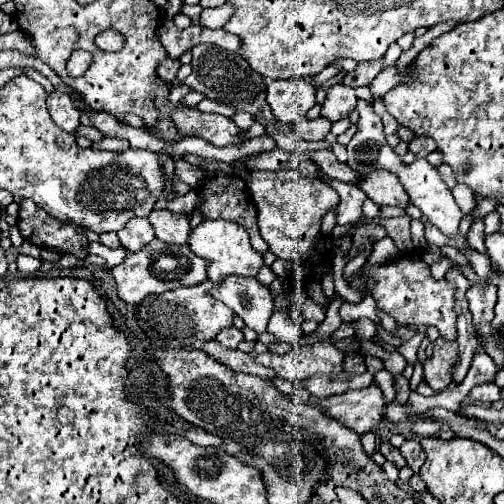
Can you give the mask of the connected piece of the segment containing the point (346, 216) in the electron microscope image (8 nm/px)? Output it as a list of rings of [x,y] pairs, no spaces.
[[[325,176],[329,186],[339,194],[339,210],[337,210],[337,224],[355,224],[363,218],[361,206],[367,200],[367,194],[355,184],[343,184],[339,180],[331,180]]]

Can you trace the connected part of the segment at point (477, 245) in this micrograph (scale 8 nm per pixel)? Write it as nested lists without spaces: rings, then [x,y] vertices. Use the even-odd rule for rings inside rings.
[[[479,219],[474,221],[467,234],[467,240],[469,245],[477,252],[484,254],[486,252],[485,247],[485,226],[484,220]]]

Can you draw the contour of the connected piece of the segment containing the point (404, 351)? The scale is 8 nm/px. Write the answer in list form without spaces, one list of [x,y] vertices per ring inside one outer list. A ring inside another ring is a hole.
[[[425,333],[416,334],[411,340],[408,340],[402,346],[398,347],[398,351],[403,355],[407,363],[412,365],[417,361],[417,351],[425,338]]]

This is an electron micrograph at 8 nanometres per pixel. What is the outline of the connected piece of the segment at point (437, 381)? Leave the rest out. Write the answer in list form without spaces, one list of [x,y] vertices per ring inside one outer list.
[[[437,338],[433,356],[423,364],[425,378],[435,392],[441,392],[449,384],[453,384],[453,370],[457,366],[457,362],[459,362],[457,342],[447,342],[443,338]]]

